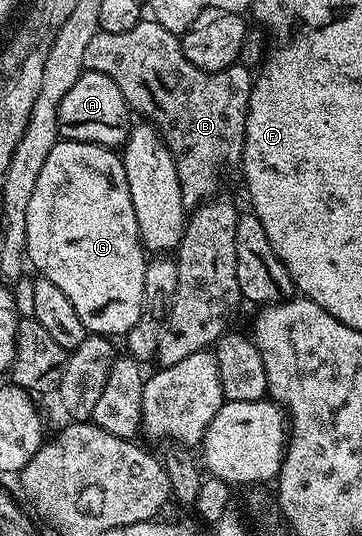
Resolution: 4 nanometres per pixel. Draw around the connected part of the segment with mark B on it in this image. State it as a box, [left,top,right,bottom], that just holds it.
[82,20,252,208]

